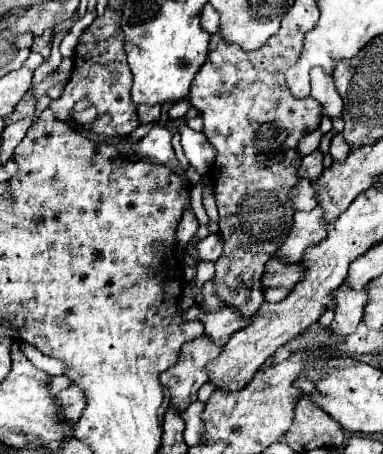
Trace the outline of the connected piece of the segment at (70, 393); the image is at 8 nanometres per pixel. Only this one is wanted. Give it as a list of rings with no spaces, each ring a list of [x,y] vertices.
[[[70,385],[58,393],[58,403],[62,405],[62,413],[66,413],[66,419],[76,423],[86,407],[86,395],[78,385]]]

